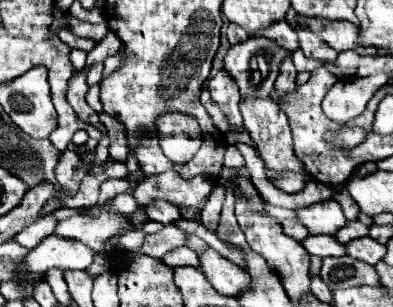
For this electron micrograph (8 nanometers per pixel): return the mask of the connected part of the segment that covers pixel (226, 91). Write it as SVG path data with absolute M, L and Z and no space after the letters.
M218 69L218 73L214 75L214 79L210 81L210 95L212 99L222 107L222 111L228 115L232 129L240 129L242 127L242 115L238 109L238 87L234 87L234 79L230 79L230 75L226 75L226 71Z

